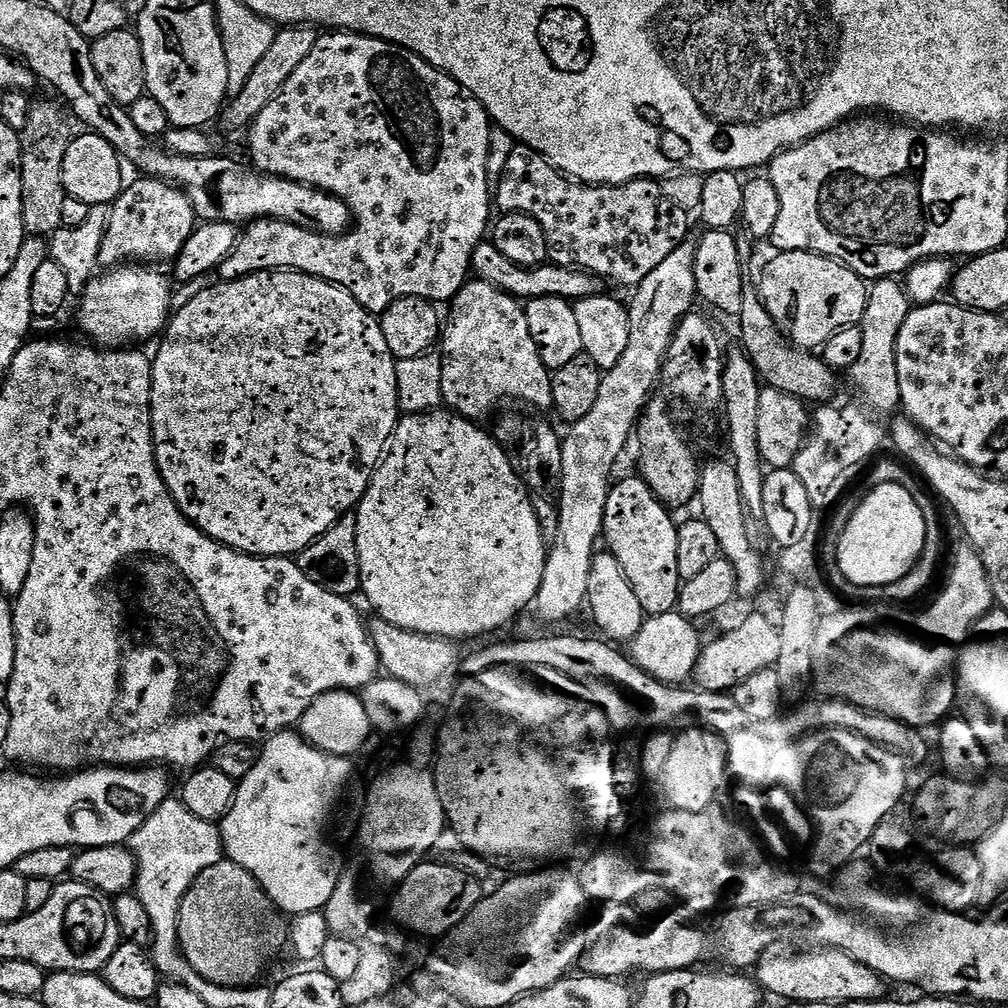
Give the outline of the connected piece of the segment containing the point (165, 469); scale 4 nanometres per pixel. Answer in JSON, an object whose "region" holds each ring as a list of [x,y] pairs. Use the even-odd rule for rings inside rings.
{"region":[[[283,270],[255,272],[240,280],[215,283],[194,293],[181,308],[179,305],[175,309],[159,337],[160,349],[151,357],[152,441],[156,447],[156,467],[186,519],[201,528],[206,536],[248,556],[292,558],[326,534],[334,522],[349,515],[366,494],[376,467],[384,459],[396,421],[402,415],[398,402],[397,359],[390,346],[386,346],[379,319],[336,284],[307,276],[304,272]]]}

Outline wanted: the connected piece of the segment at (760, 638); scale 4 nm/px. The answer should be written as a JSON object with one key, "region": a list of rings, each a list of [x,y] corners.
{"region":[[[751,614],[737,628],[722,633],[717,640],[712,640],[709,644],[707,641],[701,647],[694,673],[695,687],[731,693],[732,689],[737,688],[750,674],[775,665],[778,658],[778,638],[779,628],[770,626],[762,616]]]}

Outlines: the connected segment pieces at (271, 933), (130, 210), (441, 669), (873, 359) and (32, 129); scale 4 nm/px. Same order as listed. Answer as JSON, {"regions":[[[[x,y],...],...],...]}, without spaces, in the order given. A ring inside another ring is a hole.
{"regions":[[[[222,858],[214,866],[202,870],[198,878],[184,895],[180,907],[180,951],[194,966],[202,978],[214,982],[223,988],[246,988],[257,983],[264,972],[272,951],[285,939],[286,928],[268,895],[260,888],[260,883],[242,866],[234,861]]],[[[136,178],[110,206],[99,263],[111,270],[129,262],[152,266],[157,263],[155,260],[175,261],[197,223],[194,206],[190,206],[190,198],[181,188],[167,184],[164,180]]],[[[379,618],[373,621],[368,624],[368,634],[372,637],[372,645],[380,659],[380,667],[387,675],[415,688],[428,690],[431,684],[446,679],[451,672],[455,673],[459,669],[462,648],[457,641],[402,630]]],[[[897,279],[877,280],[868,292],[866,310],[860,320],[862,330],[861,355],[848,373],[868,407],[880,412],[896,410],[900,405],[897,368],[897,338],[902,322],[909,316],[912,303],[907,291]]],[[[48,100],[35,101],[26,118],[26,126],[20,133],[22,222],[28,236],[51,237],[52,233],[60,229],[62,222],[62,202],[66,195],[62,182],[62,162],[74,132],[68,129],[69,117],[57,104],[51,104]]]]}

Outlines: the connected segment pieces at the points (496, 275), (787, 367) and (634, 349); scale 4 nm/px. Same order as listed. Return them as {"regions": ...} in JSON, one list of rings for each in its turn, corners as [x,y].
{"regions":[[[[481,242],[474,250],[472,255],[472,272],[475,279],[482,282],[490,282],[490,286],[498,286],[498,290],[515,296],[521,302],[527,302],[534,298],[562,298],[569,302],[575,302],[582,298],[602,296],[606,292],[606,288],[604,288],[606,287],[606,281],[603,276],[593,276],[592,273],[584,271],[583,268],[567,268],[561,264],[551,262],[539,264],[537,268],[523,268],[514,262],[510,262],[510,258],[506,258],[506,254],[502,254],[498,250],[498,246],[494,246],[491,242]]],[[[745,283],[738,323],[741,347],[767,387],[782,390],[783,393],[789,393],[810,404],[824,404],[833,399],[831,397],[836,390],[838,379],[834,370],[826,366],[819,355],[794,347],[784,337],[761,302],[760,293],[753,283]]],[[[685,242],[676,247],[674,254],[666,257],[666,262],[658,265],[658,270],[650,270],[650,274],[646,274],[646,278],[640,284],[637,284],[634,291],[631,293],[632,304],[627,305],[628,321],[630,322],[630,338],[626,341],[626,350],[622,353],[622,358],[618,358],[618,366],[614,366],[610,371],[603,373],[600,377],[600,385],[598,386],[598,398],[594,401],[594,407],[590,410],[590,414],[586,414],[586,418],[582,418],[576,424],[571,425],[562,436],[562,478],[560,479],[560,490],[558,493],[558,507],[560,510],[560,517],[558,518],[558,534],[550,541],[548,548],[548,561],[544,567],[542,574],[542,585],[539,587],[539,592],[534,601],[534,609],[537,614],[546,622],[560,622],[570,617],[579,607],[582,608],[587,601],[587,594],[589,588],[590,566],[592,565],[592,557],[598,551],[598,541],[601,539],[604,530],[604,515],[606,514],[606,498],[608,497],[608,489],[610,481],[613,479],[612,467],[616,464],[616,459],[624,452],[624,447],[627,446],[628,440],[630,444],[630,437],[633,435],[634,429],[638,423],[644,405],[647,403],[652,387],[655,384],[659,385],[662,380],[662,373],[664,371],[664,362],[668,358],[668,347],[672,341],[672,335],[676,332],[676,327],[680,325],[681,320],[693,311],[692,303],[697,303],[698,297],[696,295],[696,287],[694,286],[694,254],[696,253],[696,245],[692,242]]]]}

